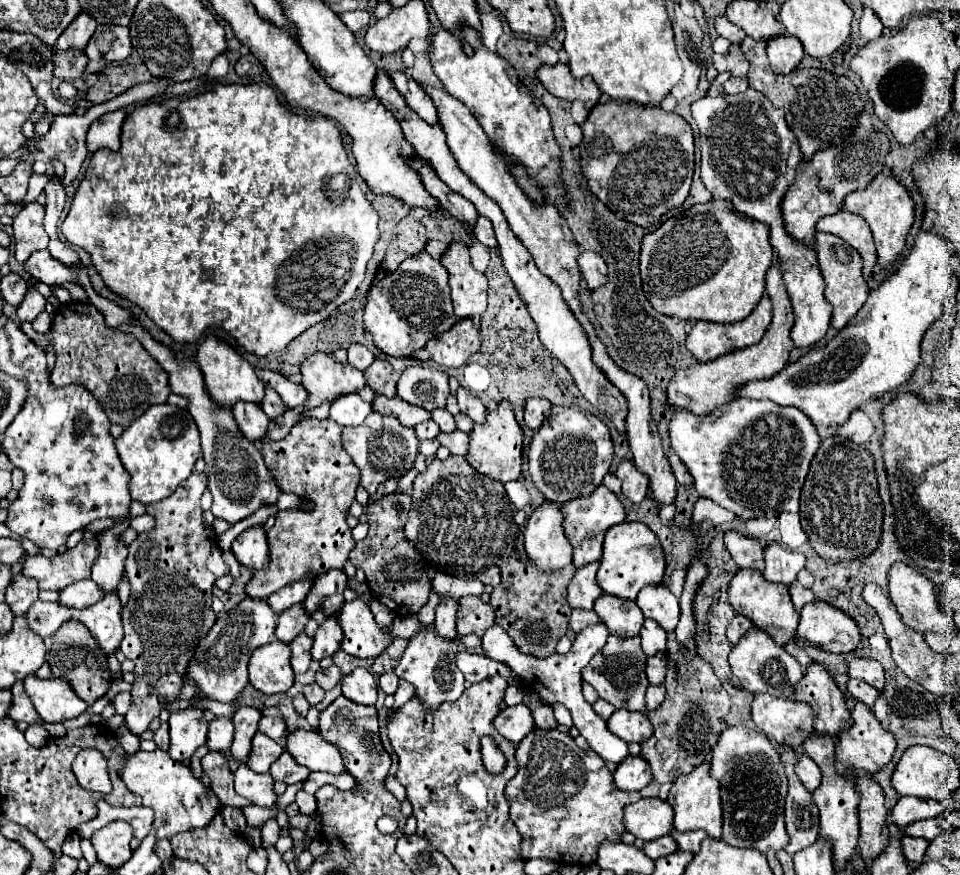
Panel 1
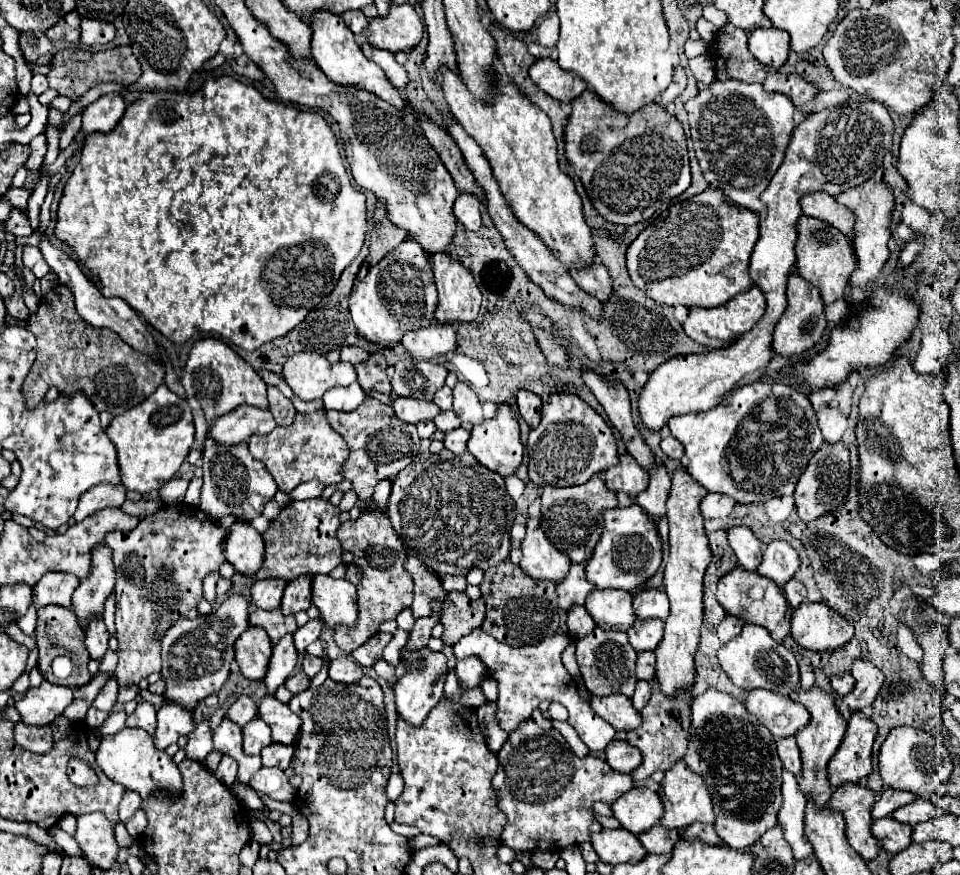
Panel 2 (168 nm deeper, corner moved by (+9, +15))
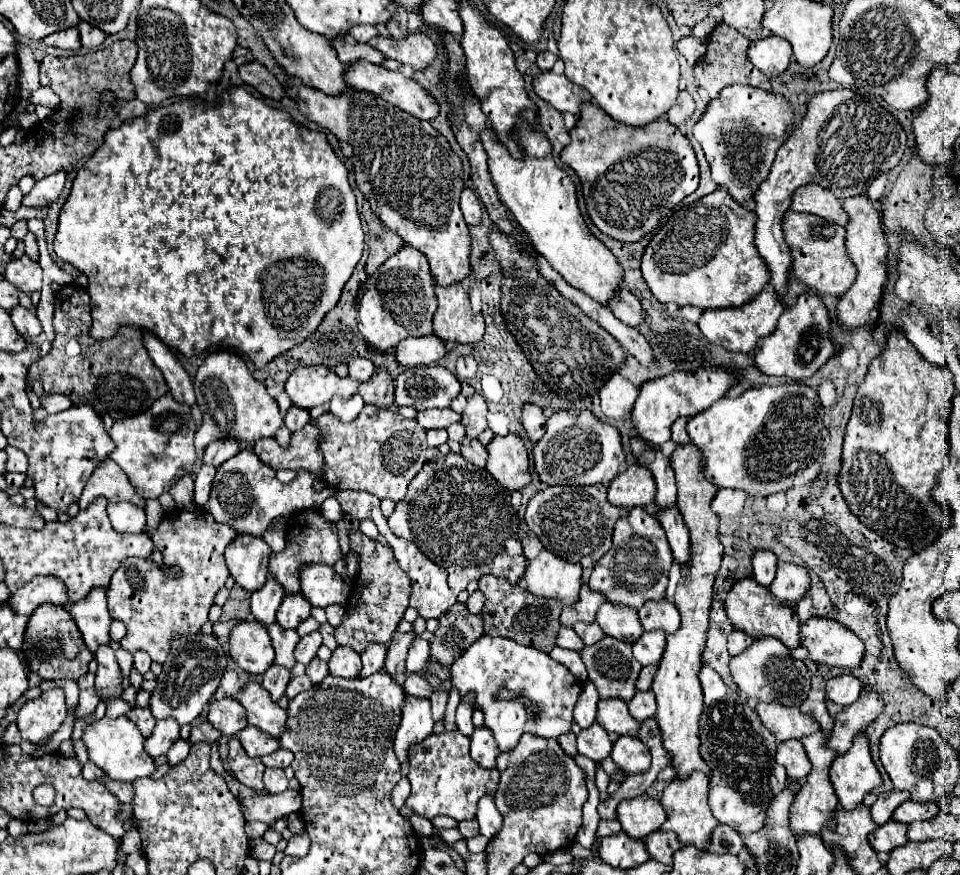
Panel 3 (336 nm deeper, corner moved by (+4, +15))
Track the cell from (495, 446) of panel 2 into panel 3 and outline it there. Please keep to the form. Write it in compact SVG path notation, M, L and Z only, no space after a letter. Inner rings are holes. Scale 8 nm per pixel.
M495 435L487 445L487 471L509 491L523 489L529 481L529 455L519 435Z

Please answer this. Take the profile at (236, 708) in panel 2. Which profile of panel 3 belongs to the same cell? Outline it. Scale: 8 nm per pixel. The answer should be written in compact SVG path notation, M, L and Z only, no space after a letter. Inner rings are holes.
M221 699L209 707L209 723L215 725L223 737L233 737L247 727L247 711L235 699Z

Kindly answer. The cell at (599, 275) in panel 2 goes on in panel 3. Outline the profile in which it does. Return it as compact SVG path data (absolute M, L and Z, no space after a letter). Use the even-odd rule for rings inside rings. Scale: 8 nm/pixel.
M619 289L619 295L615 295L615 299L607 305L623 323L637 327L643 321L643 309L639 305L639 301L627 291L627 289Z

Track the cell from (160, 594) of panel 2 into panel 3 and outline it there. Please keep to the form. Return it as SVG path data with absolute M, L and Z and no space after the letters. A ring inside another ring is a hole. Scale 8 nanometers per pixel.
M201 507L191 511L173 509L163 515L155 531L145 531L147 537L153 541L153 547L163 553L163 565L177 565L181 567L181 579L169 579L161 573L161 567L151 557L127 557L123 559L121 567L115 571L109 583L109 613L113 619L119 619L127 627L127 635L121 639L121 647L131 655L137 651L149 653L151 661L163 663L167 657L169 641L173 633L197 633L201 625L207 621L209 607L213 605L213 597L225 585L229 577L229 569L225 565L223 551L235 539L237 531L231 529L227 523L217 523L211 513Z

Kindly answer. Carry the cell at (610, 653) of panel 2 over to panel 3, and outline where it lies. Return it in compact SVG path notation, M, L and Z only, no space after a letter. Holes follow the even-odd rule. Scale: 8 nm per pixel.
M603 637L601 641L585 647L581 651L581 657L583 657L583 663L587 667L589 681L597 687L601 699L619 697L623 701L631 701L631 697L637 691L635 683L637 683L637 677L639 677L639 671L641 671L639 661L631 653L631 643L615 639L615 637Z

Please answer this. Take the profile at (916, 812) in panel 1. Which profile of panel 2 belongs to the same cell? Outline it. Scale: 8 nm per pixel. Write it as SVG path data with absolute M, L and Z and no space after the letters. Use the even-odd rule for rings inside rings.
M886 789L874 803L872 807L872 817L880 819L880 817L888 817L892 815L898 807L914 801L916 795L908 793L908 791L896 791L896 789Z

